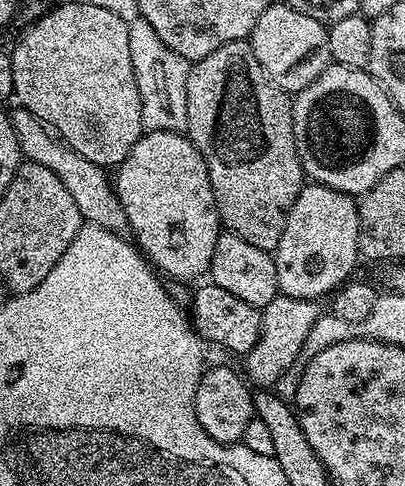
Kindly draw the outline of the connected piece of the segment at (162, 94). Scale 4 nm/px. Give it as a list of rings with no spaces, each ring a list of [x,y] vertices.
[[[138,17],[127,23],[129,28],[129,57],[133,60],[133,76],[137,76],[137,92],[141,92],[143,107],[143,129],[149,130],[177,130],[186,131],[187,128],[187,81],[192,63],[185,60],[185,56],[177,56],[173,48],[168,48],[161,41],[161,36],[153,32],[149,20]]]

